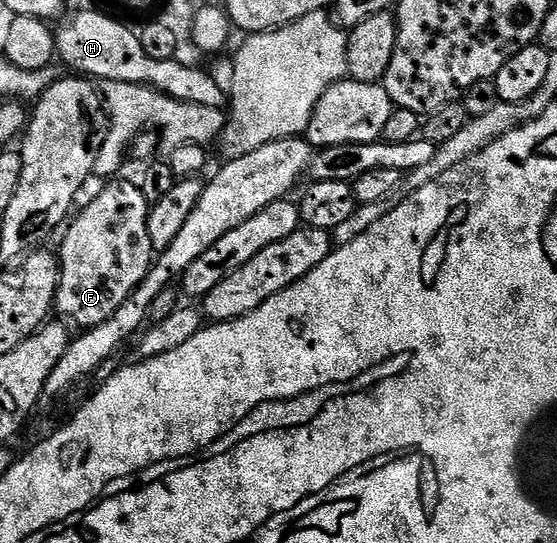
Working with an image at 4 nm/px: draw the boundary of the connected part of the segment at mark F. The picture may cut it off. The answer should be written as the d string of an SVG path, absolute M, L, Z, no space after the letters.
M112 179L107 182L105 190L94 203L83 211L74 222L74 227L65 237L58 250L60 262L60 282L56 288L55 312L65 322L73 326L81 325L81 330L93 329L98 323L106 323L130 299L130 295L146 279L148 270L151 269L154 260L154 250L150 243L150 231L148 230L148 210L150 203L142 195L139 184L133 181L120 181Z

